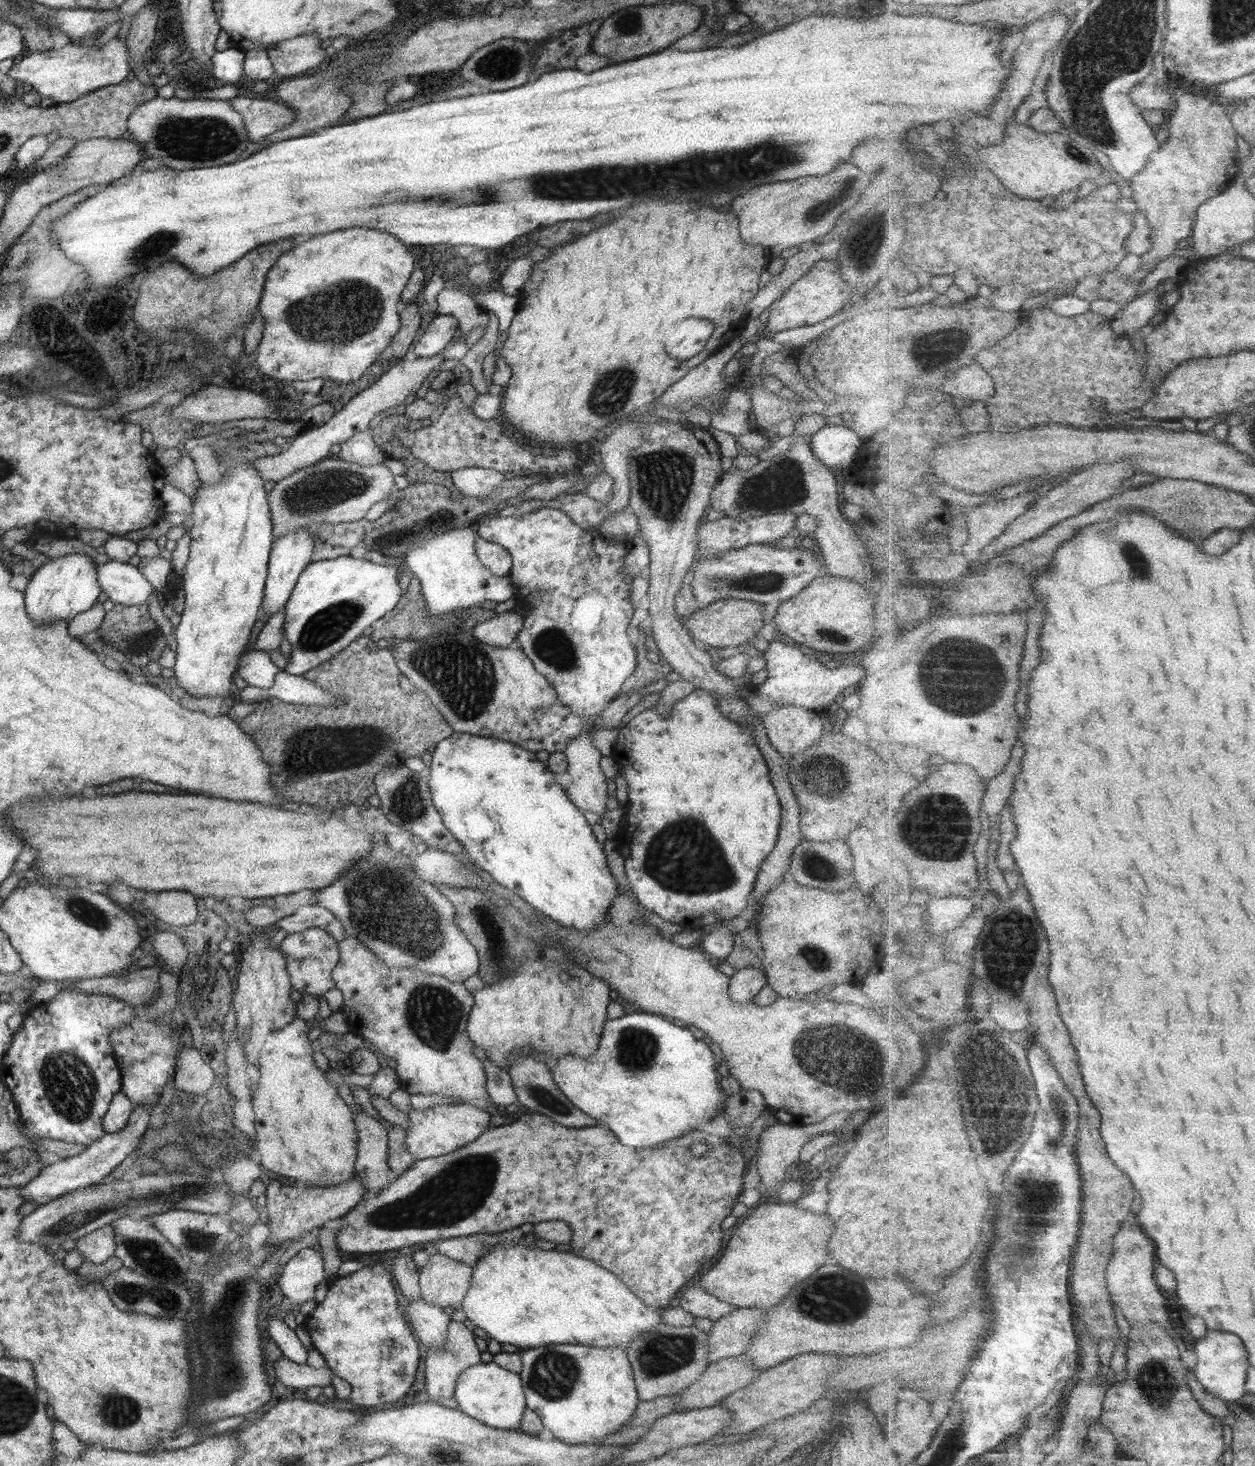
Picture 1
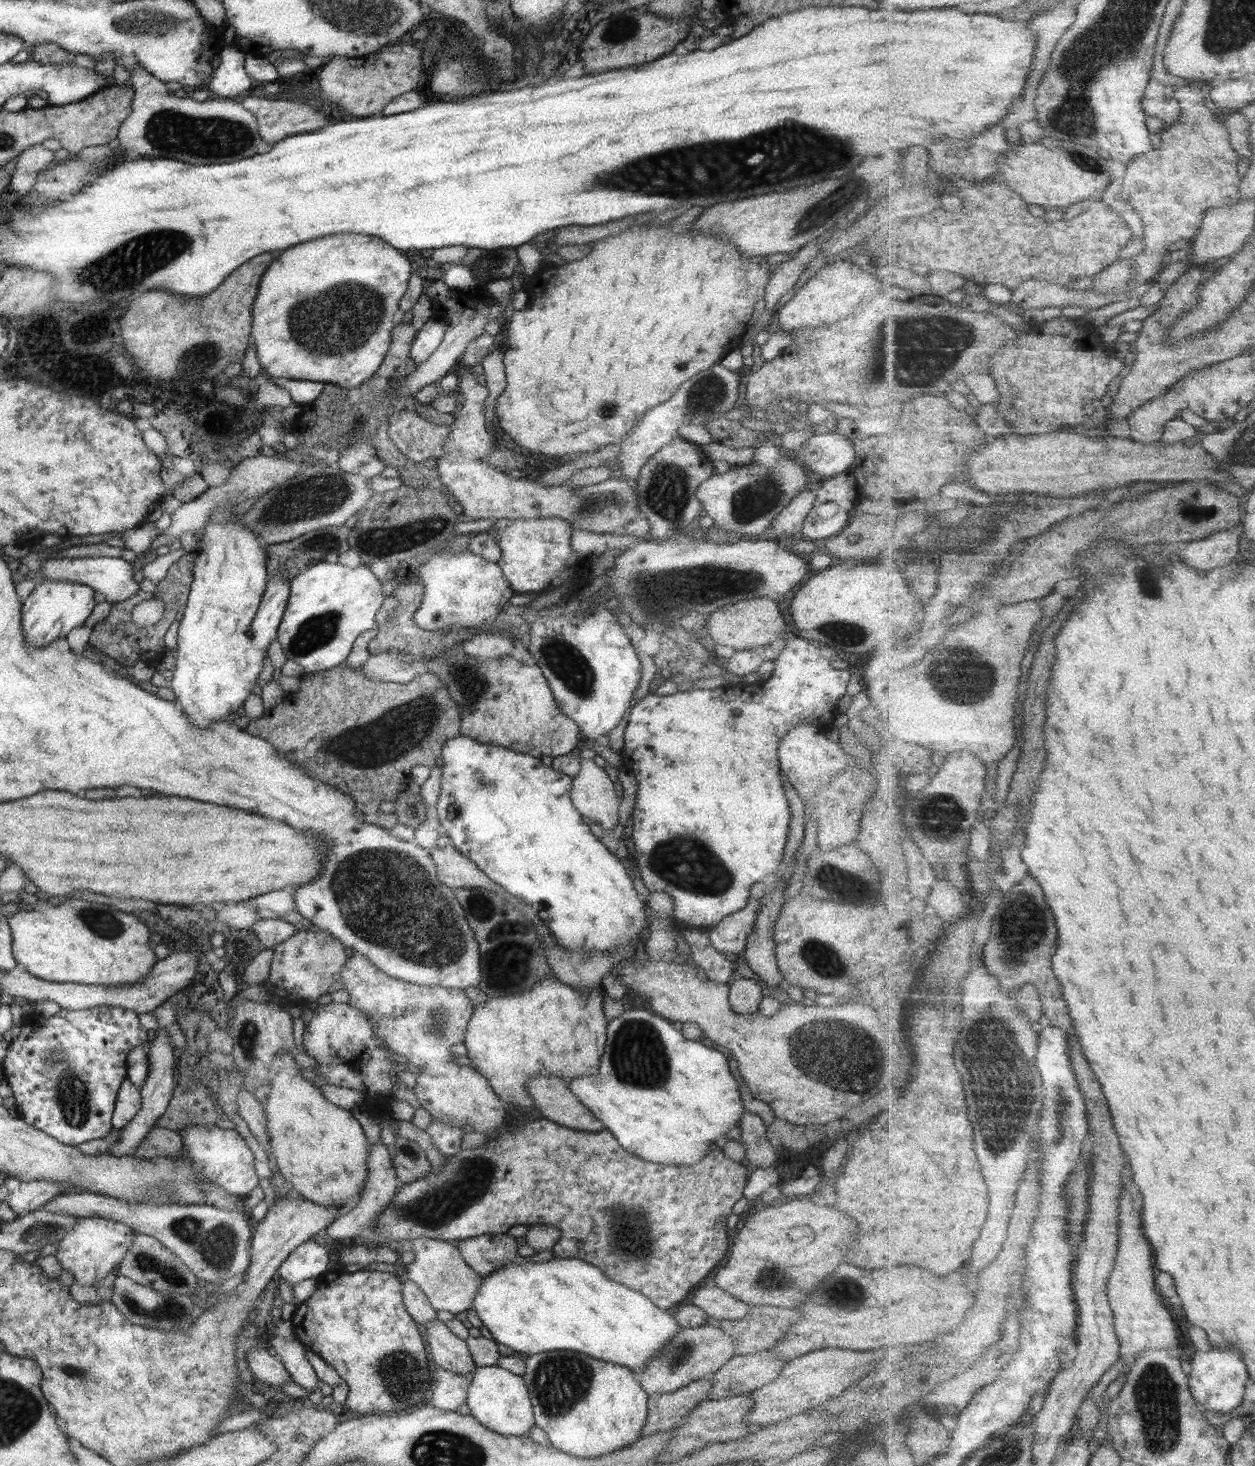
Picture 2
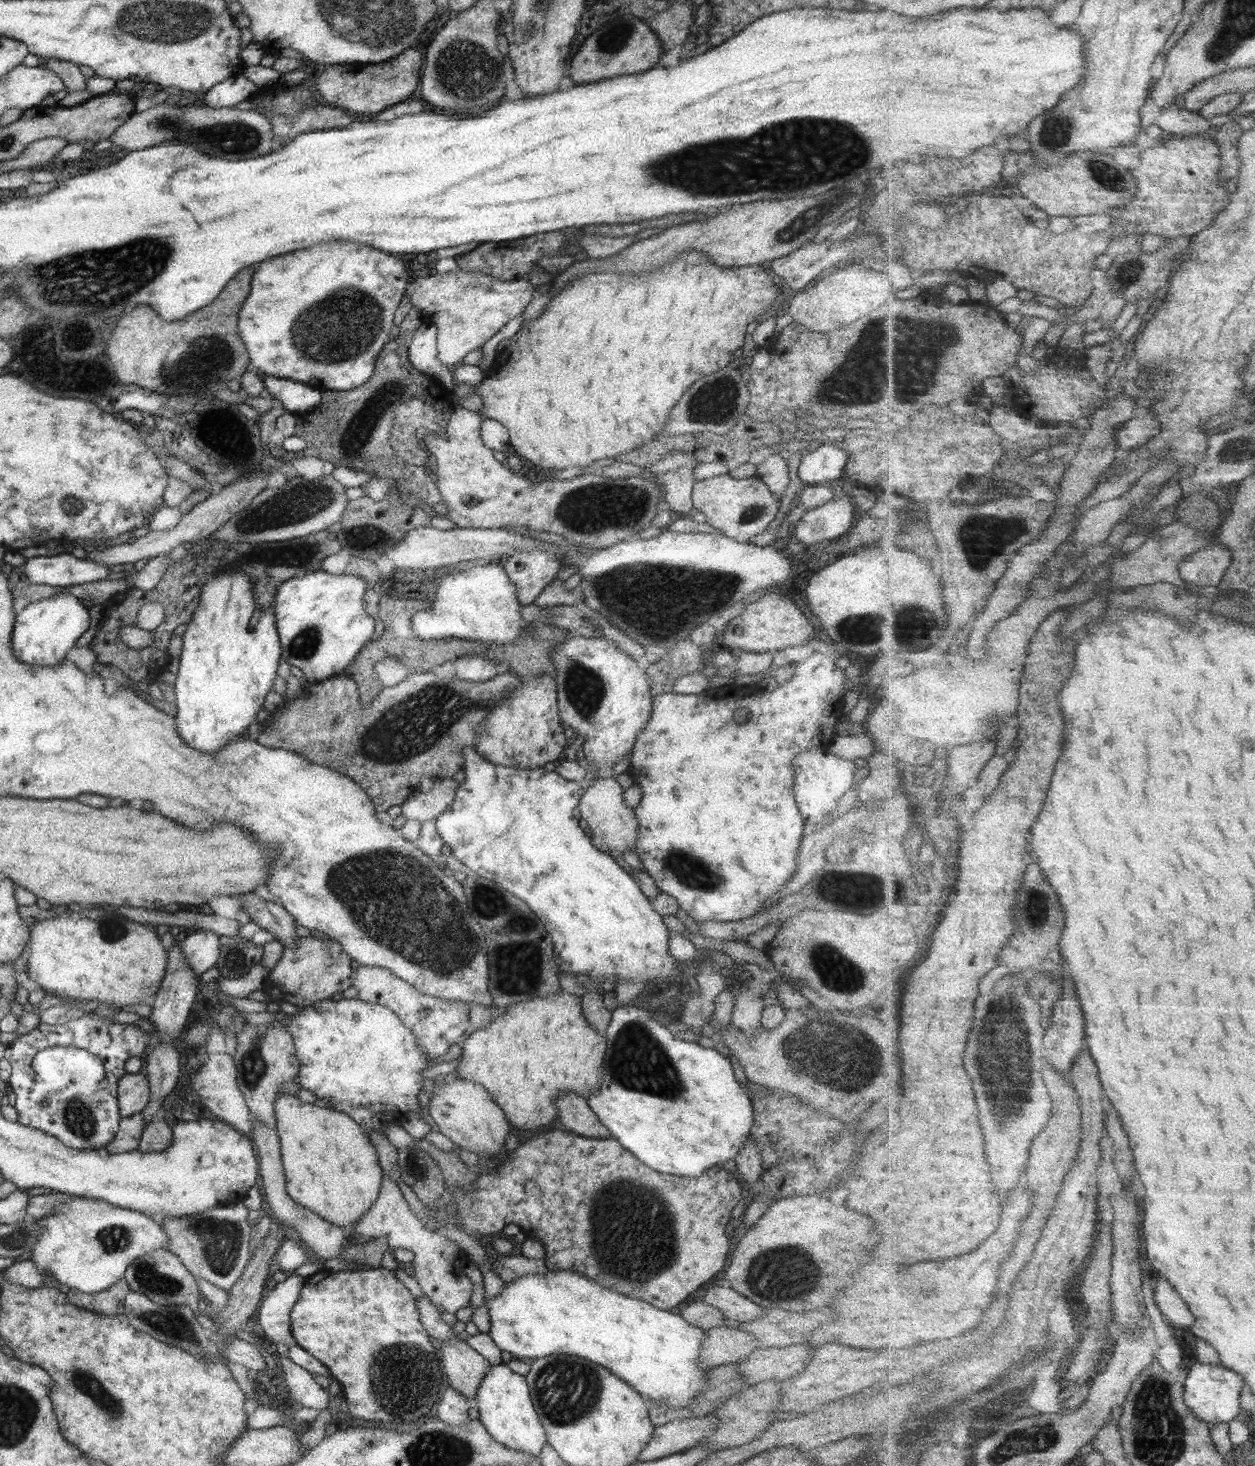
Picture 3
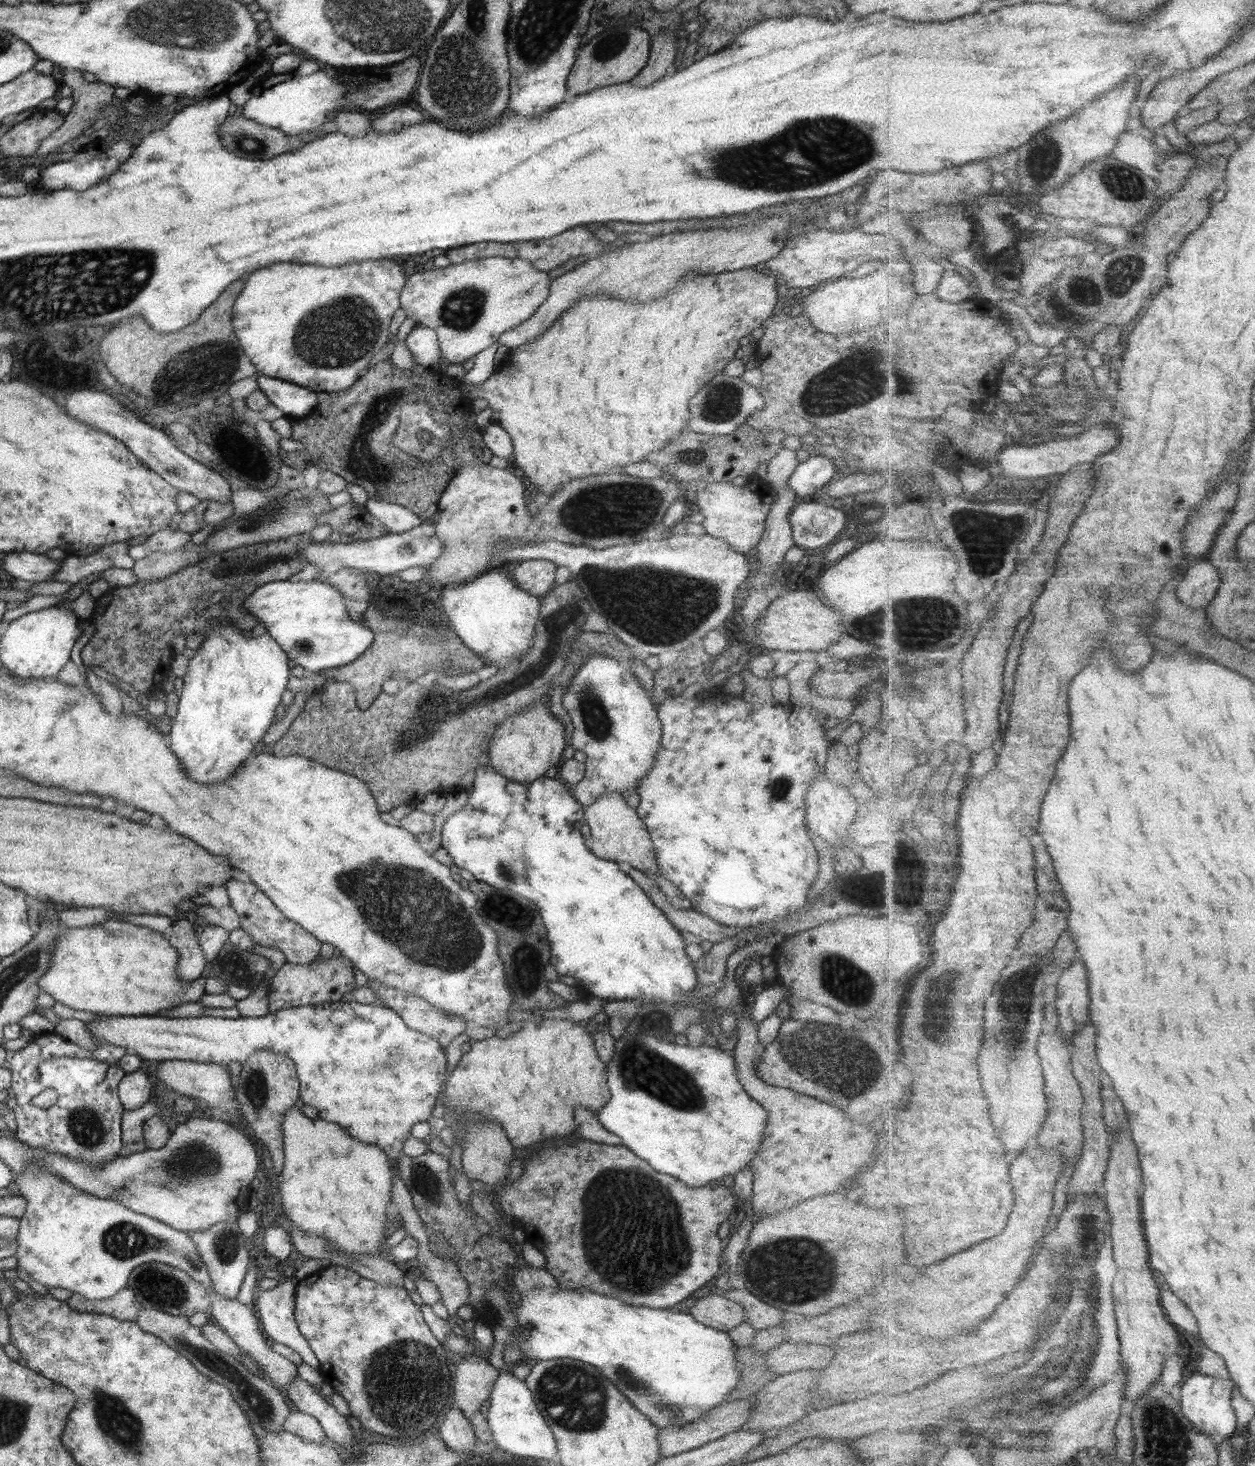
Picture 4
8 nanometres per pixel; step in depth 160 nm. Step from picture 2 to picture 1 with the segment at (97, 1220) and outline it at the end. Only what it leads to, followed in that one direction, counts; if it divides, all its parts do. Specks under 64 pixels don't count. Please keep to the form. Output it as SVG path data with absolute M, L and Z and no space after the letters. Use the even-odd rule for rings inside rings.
M104 1224L81 1238L75 1239L74 1249L80 1254L82 1262L101 1264L114 1256L117 1246L114 1232L110 1224Z

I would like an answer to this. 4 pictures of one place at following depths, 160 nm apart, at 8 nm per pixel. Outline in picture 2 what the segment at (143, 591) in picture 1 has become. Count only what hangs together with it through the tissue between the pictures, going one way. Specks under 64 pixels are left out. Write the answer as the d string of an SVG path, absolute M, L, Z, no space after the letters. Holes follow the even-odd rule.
M119 556L111 557L83 557L83 558L52 558L45 559L40 565L42 578L50 580L66 580L78 582L88 586L94 592L100 592L108 603L116 603L129 598L139 589L139 583L135 583L132 577L132 566Z

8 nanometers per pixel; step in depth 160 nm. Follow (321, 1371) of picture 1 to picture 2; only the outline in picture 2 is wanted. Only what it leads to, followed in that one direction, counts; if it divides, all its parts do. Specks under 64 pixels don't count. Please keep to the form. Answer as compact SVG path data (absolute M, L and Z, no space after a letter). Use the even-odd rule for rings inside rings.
M251 1348L245 1354L245 1364L251 1374L261 1382L282 1387L287 1380L291 1380L289 1373L276 1356L269 1356L263 1348Z

